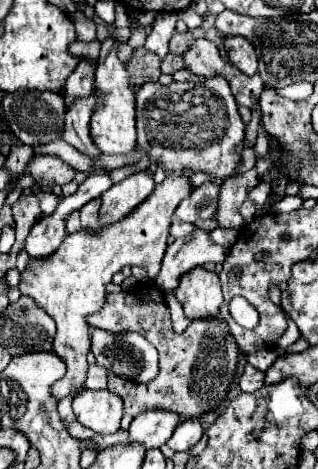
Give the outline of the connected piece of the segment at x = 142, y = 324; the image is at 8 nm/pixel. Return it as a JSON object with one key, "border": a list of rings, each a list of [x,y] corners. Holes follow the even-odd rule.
{"border":[[[143,281],[137,285],[135,291],[123,291],[123,293],[109,293],[103,309],[89,317],[91,327],[107,329],[113,333],[123,331],[137,331],[141,333],[155,349],[159,351],[159,375],[149,381],[147,385],[129,383],[121,377],[109,375],[107,389],[111,393],[117,393],[123,401],[123,411],[131,417],[137,413],[143,413],[147,409],[167,409],[181,413],[187,419],[197,419],[199,415],[215,409],[221,405],[237,367],[239,347],[235,339],[229,335],[227,325],[219,319],[213,321],[193,321],[185,333],[177,335],[171,329],[169,321],[169,309],[165,305],[165,297],[161,291]],[[137,293],[145,293],[145,301],[139,301]]]}

